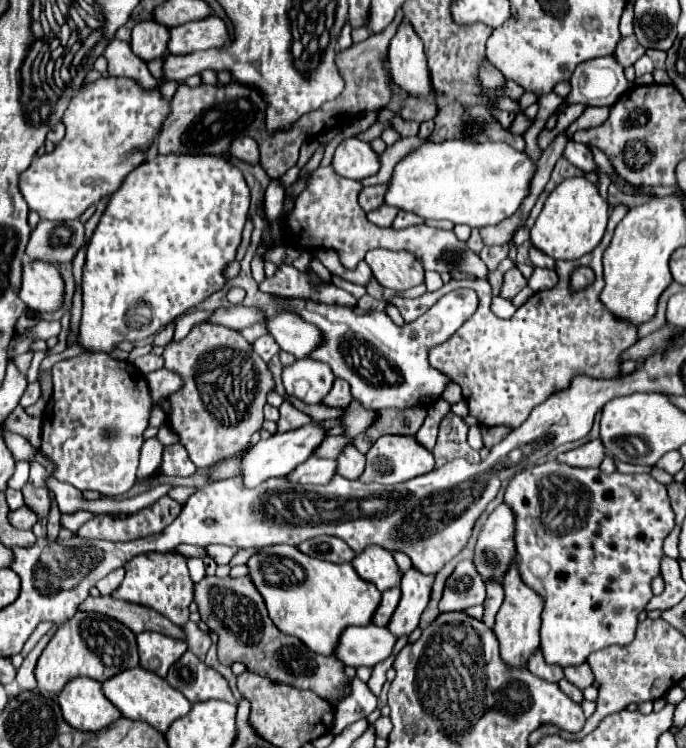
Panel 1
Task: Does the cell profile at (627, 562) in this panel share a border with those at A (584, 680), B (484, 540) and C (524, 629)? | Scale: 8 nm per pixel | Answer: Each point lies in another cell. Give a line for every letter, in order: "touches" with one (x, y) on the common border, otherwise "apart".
A: touches (574, 665)
B: touches (513, 529)
C: touches (538, 596)

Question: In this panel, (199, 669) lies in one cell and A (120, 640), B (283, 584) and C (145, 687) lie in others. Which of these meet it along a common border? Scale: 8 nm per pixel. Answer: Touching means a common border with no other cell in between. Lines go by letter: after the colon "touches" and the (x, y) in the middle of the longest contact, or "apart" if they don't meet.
A: apart
B: apart
C: touches (178, 690)

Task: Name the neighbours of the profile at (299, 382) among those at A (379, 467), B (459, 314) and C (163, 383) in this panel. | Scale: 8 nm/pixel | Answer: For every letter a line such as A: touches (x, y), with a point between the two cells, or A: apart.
A: apart
B: touches (325, 363)
C: apart

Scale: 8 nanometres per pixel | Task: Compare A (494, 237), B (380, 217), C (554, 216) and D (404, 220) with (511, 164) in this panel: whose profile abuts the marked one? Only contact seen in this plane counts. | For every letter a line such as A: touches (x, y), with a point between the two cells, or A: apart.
A: touches (500, 221)
B: touches (390, 205)
C: apart
D: touches (413, 213)

